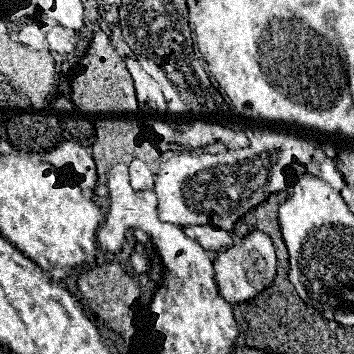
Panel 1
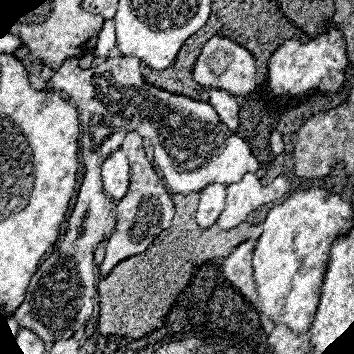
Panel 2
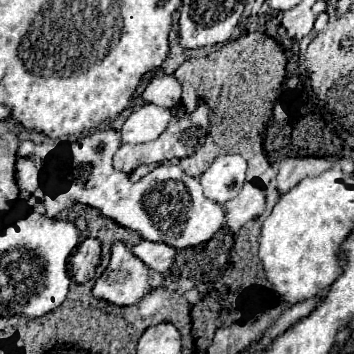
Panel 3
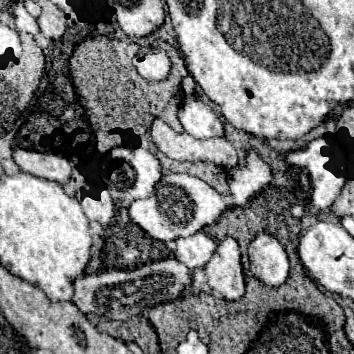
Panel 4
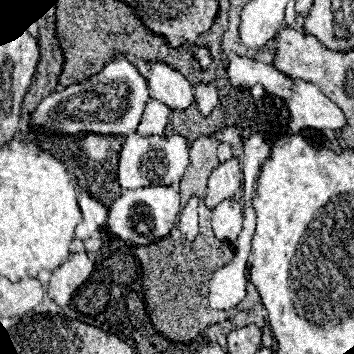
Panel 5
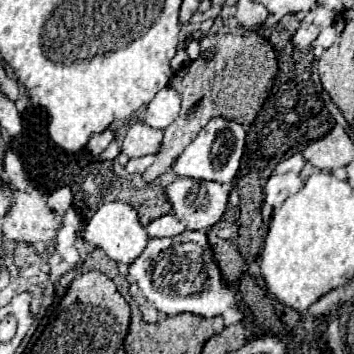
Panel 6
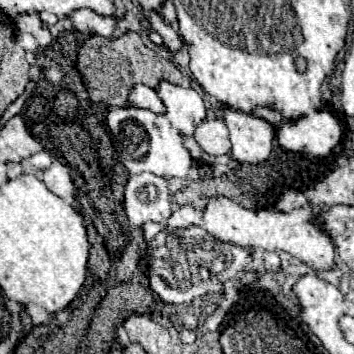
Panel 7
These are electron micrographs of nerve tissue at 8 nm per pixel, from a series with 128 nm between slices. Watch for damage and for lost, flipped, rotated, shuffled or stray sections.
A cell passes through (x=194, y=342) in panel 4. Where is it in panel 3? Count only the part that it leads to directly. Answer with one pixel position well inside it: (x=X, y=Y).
(x=160, y=347)

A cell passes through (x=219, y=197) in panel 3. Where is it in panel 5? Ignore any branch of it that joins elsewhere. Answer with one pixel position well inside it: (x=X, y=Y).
(x=142, y=216)

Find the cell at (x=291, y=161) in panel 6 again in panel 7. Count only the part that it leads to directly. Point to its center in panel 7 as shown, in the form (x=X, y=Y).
(x=42, y=161)

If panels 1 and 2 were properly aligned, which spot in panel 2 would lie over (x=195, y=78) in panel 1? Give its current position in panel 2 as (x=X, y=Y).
(x=70, y=232)

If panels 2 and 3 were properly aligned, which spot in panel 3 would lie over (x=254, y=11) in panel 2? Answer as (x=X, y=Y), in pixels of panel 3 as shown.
(x=88, y=338)

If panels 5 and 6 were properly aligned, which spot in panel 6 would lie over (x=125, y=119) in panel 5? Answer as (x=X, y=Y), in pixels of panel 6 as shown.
(x=184, y=254)

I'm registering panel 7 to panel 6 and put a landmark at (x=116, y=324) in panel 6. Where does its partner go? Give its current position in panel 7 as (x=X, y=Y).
(x=237, y=324)

